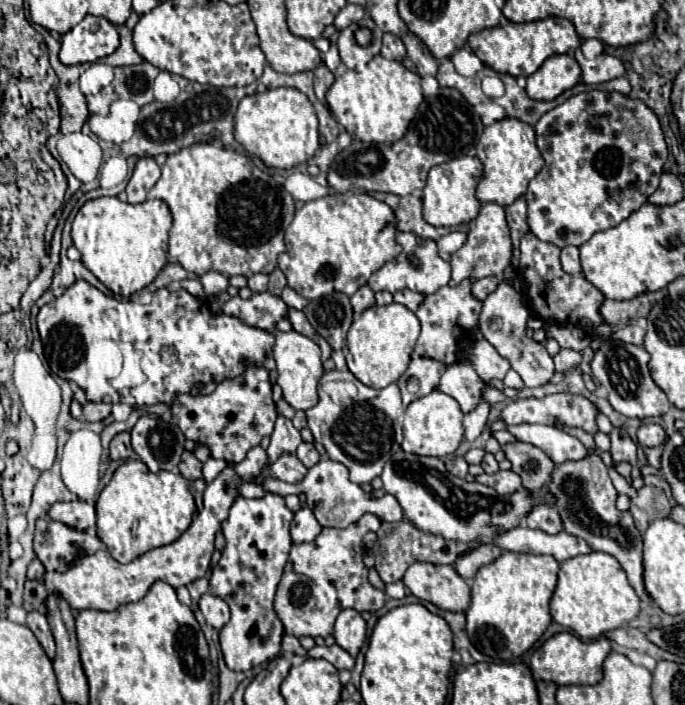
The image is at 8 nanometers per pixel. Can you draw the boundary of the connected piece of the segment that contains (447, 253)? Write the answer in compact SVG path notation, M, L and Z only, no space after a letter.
M452 231L452 233L448 233L448 235L444 235L444 237L438 239L438 255L444 261L450 261L452 253L456 253L464 243L466 243L466 233Z

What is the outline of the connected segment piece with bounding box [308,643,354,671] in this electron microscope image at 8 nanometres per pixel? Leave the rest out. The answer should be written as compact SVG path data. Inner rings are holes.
M324 645L324 647L312 647L310 651L308 651L308 655L310 657L318 657L318 659L326 659L326 661L330 661L336 669L352 669L354 667L354 657L352 655L348 655L340 645Z

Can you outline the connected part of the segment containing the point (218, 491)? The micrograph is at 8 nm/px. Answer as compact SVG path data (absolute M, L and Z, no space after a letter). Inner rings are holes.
M228 465L212 483L208 483L208 487L204 491L204 509L196 513L192 525L182 533L182 537L178 541L152 549L126 565L118 563L106 549L100 549L94 555L82 557L78 561L78 565L68 569L66 573L46 573L40 579L26 581L24 609L26 611L34 609L40 613L46 613L42 601L46 599L48 593L58 591L70 603L70 607L76 611L80 611L80 609L114 611L120 605L140 601L146 595L146 591L150 589L150 585L158 579L166 581L168 585L178 589L182 585L190 585L192 581L204 577L204 573L210 569L210 557L216 549L214 547L216 533L220 531L222 521L228 517L228 509L240 497L238 491L240 491L242 483L244 483L244 479L234 471L232 465Z

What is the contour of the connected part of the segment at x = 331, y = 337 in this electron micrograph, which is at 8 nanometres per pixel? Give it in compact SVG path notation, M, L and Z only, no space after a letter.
M334 293L314 299L304 309L310 325L320 333L334 351L346 345L346 333L352 323L352 305L348 295Z

